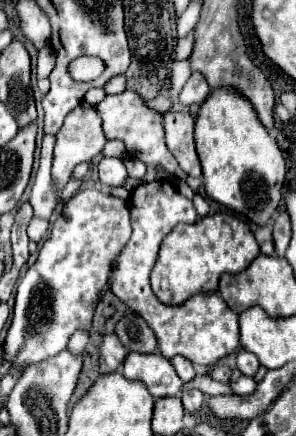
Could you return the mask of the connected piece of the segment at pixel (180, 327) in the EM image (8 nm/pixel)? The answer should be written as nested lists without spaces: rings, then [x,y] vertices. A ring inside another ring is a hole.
[[[154,180],[144,182],[138,188],[134,188],[130,196],[130,218],[132,218],[132,238],[126,244],[124,252],[116,258],[116,264],[112,266],[112,292],[116,298],[120,298],[128,308],[132,308],[136,314],[140,314],[148,326],[154,330],[158,338],[158,348],[166,358],[184,356],[192,364],[212,368],[218,364],[224,356],[232,354],[240,346],[238,336],[238,314],[234,314],[220,294],[212,296],[196,296],[196,300],[188,300],[184,308],[164,308],[160,300],[156,300],[152,288],[150,288],[150,274],[156,264],[156,254],[160,248],[160,240],[172,232],[176,224],[194,224],[198,220],[198,214],[188,198],[184,198],[174,184],[168,180]],[[152,240],[158,240],[156,254],[152,250]]]

